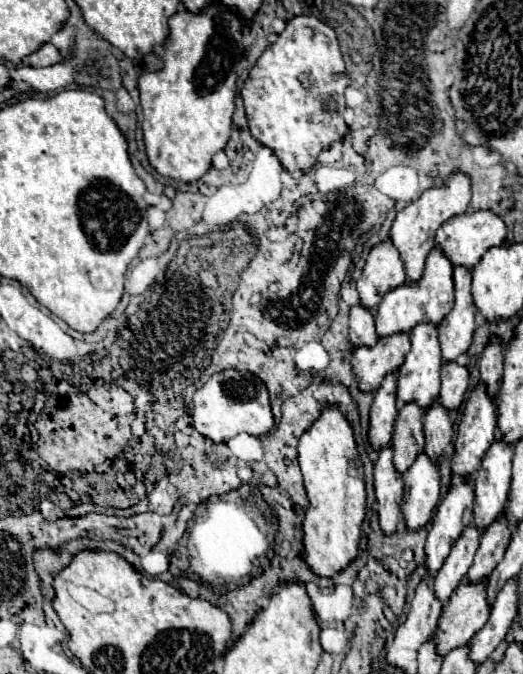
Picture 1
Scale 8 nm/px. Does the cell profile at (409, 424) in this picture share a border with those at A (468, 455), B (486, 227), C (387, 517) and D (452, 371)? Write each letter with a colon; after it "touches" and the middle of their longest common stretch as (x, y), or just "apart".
A: apart
B: apart
C: touches (393, 462)
D: apart

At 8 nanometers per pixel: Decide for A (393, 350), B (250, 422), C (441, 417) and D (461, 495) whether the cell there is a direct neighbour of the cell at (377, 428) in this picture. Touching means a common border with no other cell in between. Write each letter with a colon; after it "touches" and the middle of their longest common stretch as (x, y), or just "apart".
A: touches (384, 377)
B: apart
C: apart
D: apart

